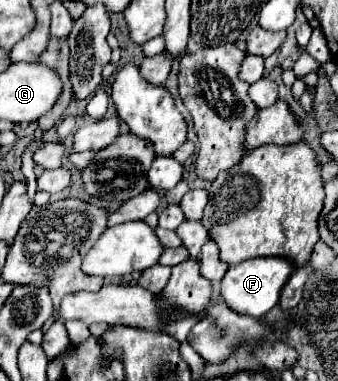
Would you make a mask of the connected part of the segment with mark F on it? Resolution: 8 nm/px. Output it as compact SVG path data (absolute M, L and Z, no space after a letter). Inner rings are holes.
M255 258L251 262L231 266L221 280L221 300L239 314L263 318L279 302L281 288L285 286L293 270L295 268L291 266L291 262L287 262L287 258Z

